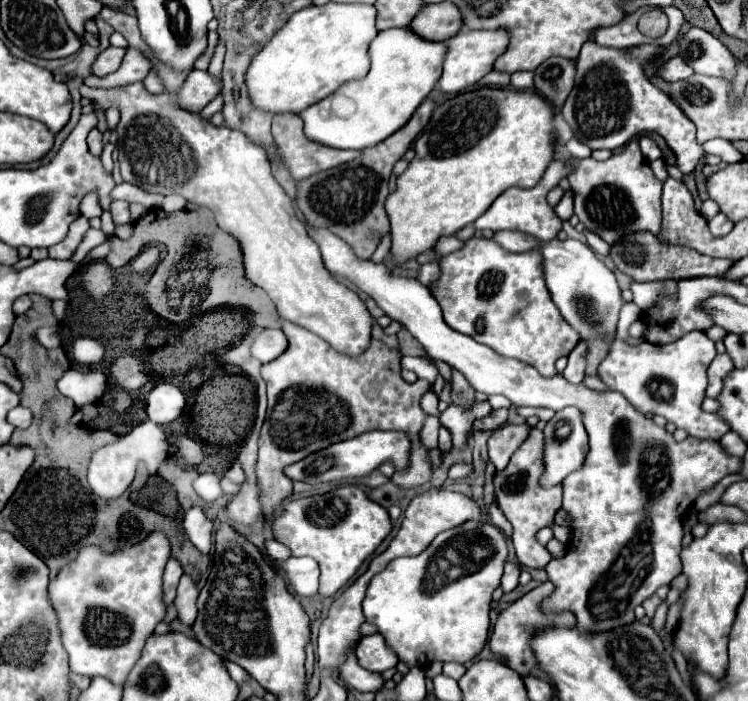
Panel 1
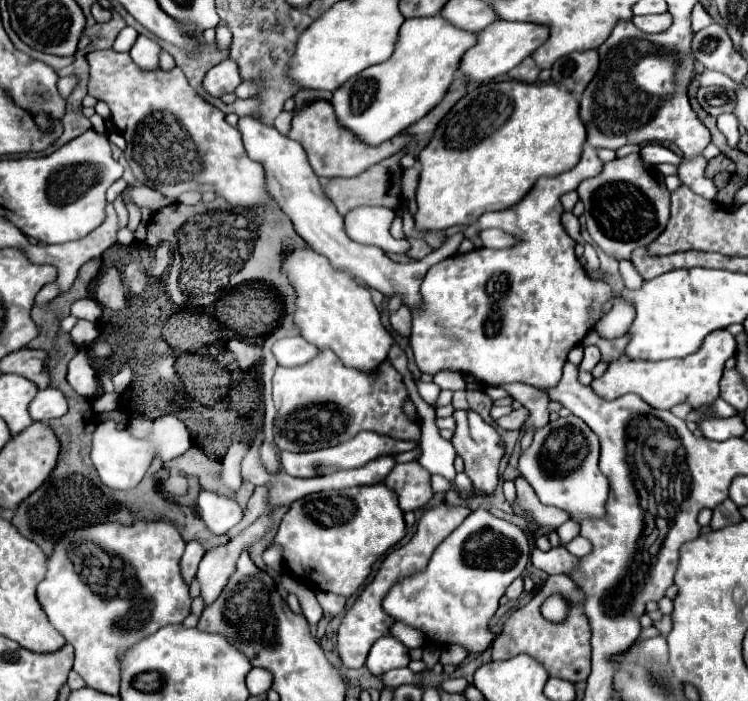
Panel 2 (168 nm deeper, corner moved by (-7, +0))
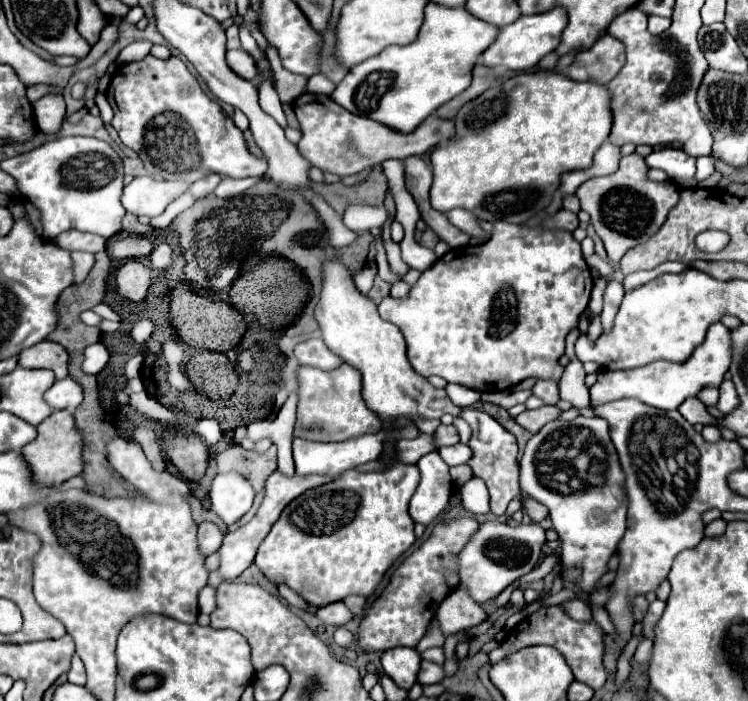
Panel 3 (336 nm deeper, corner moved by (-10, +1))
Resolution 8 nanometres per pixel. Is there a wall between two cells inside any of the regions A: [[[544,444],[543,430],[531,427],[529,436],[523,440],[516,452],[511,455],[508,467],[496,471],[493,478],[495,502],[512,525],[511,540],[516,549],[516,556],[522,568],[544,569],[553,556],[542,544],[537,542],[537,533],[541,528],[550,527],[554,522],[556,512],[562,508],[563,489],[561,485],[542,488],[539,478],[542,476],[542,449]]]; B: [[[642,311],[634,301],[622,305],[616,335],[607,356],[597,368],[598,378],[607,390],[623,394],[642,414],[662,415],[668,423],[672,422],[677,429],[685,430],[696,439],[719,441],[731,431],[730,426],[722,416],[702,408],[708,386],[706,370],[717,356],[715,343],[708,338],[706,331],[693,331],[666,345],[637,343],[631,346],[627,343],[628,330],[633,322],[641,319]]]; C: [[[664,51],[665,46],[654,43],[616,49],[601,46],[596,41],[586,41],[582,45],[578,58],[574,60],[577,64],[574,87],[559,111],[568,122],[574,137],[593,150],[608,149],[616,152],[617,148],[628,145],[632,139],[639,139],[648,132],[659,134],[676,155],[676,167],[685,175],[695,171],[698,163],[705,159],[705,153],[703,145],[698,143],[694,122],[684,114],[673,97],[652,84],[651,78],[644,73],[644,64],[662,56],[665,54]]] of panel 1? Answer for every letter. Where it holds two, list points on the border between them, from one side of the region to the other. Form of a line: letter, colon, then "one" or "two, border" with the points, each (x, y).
A: one
B: one
C: one

